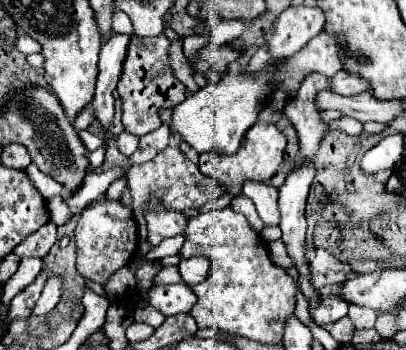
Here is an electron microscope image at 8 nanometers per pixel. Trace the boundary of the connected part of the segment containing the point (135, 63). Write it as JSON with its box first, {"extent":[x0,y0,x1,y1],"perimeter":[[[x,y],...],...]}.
{"extent":[117,36,185,136],"perimeter":[[[155,36],[155,38],[131,38],[129,50],[127,50],[127,60],[123,64],[123,74],[117,86],[117,92],[123,102],[123,128],[129,134],[143,136],[151,130],[157,130],[163,122],[159,118],[159,112],[163,108],[173,108],[179,102],[185,100],[185,86],[171,74],[169,60],[167,60],[167,48],[169,40],[165,36]]]}

